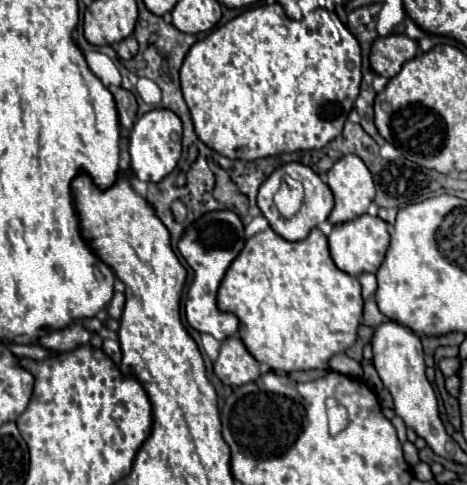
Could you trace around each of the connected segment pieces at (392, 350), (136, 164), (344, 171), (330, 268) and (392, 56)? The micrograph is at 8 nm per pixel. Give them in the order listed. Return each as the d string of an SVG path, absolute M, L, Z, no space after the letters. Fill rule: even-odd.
M387 320L375 328L373 338L371 338L371 346L373 346L373 366L379 374L379 378L383 380L385 388L393 396L395 414L401 416L403 422L417 432L417 436L423 436L435 454L447 458L449 436L447 436L445 426L439 418L435 392L425 378L421 338L417 334L413 334L411 330L407 330L405 326Z
M155 108L143 114L129 134L129 164L133 174L143 182L161 182L173 172L181 156L181 120L173 110Z
M347 154L339 158L327 172L327 178L335 196L335 208L329 216L331 224L347 222L367 212L375 198L375 182L359 156Z
M271 228L249 238L219 286L217 306L239 318L239 336L253 358L279 372L313 370L327 364L331 356L355 344L357 328L363 318L361 284L355 276L335 266L329 256L327 238L319 228L313 228L301 242L287 242Z
M389 34L377 38L371 46L371 68L385 78L393 78L407 60L415 58L417 50L419 44L407 34Z

